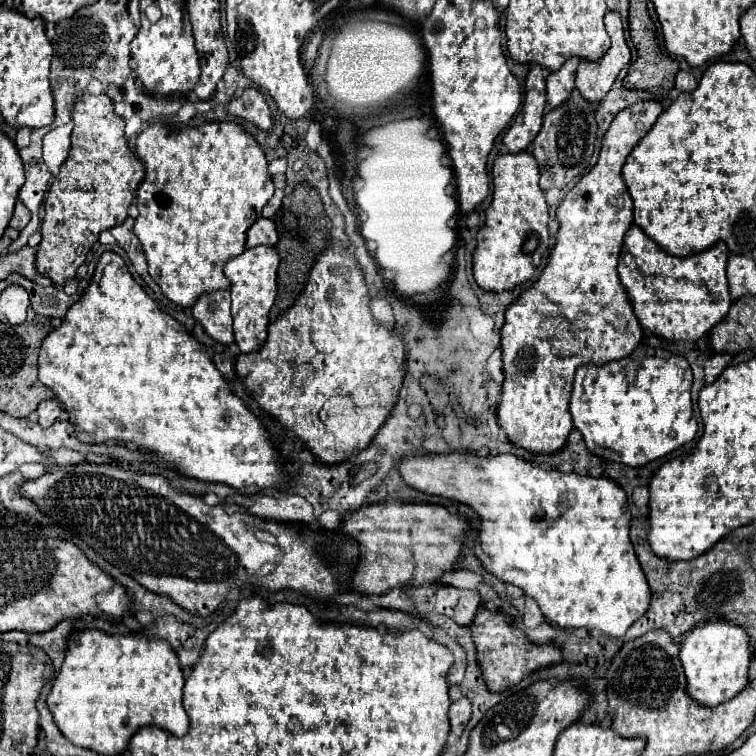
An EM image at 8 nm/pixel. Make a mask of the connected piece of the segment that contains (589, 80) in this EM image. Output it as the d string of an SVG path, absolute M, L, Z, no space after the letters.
M608 11L604 21L606 31L612 39L610 49L600 57L600 61L580 61L576 71L576 87L592 103L602 101L602 97L610 91L620 69L630 61L630 49L624 39L620 13Z

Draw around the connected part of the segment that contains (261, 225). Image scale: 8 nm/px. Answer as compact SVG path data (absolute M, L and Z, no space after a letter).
M260 217L250 229L248 229L248 241L246 247L256 247L256 245L276 245L278 243L278 231L272 219Z

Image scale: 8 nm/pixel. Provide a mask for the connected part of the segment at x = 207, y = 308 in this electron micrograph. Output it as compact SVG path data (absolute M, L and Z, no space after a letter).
M216 291L206 297L200 297L192 307L192 315L214 341L222 345L234 343L230 317L230 291Z

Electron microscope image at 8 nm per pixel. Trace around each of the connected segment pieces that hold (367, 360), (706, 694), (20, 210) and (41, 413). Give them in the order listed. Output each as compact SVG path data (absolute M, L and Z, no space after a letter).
M332 243L312 267L296 305L268 325L268 339L260 351L236 359L236 373L242 375L244 387L254 401L284 429L292 431L324 465L352 461L386 423L402 387L406 347L400 337L374 321L368 305L368 287L354 255L340 243Z
M728 621L704 623L692 629L684 643L680 645L680 661L684 665L684 673L688 679L688 695L698 705L720 705L730 701L748 685L748 667L750 667L750 643L744 627L732 625Z
M18 201L18 203L16 203L16 211L14 211L14 215L12 215L12 221L10 221L10 227L22 231L22 229L26 227L28 221L30 221L30 213L28 213L28 209Z
M44 399L44 401L38 405L38 409L36 409L36 413L38 413L38 423L40 423L42 427L50 427L50 425L58 419L60 411L62 411L62 407L60 407L60 403L58 403L56 399Z

